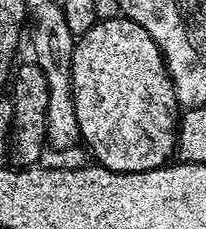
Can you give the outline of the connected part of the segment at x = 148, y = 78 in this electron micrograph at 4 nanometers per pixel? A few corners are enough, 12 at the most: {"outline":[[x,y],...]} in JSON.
{"outline":[[123,16],[76,38],[83,145],[119,174],[165,165],[178,103]]}

